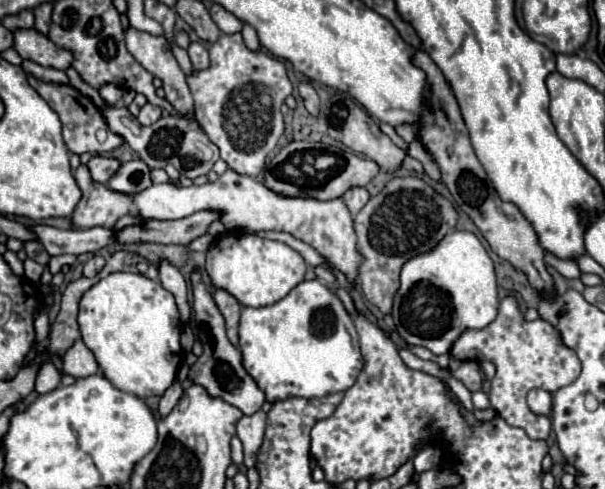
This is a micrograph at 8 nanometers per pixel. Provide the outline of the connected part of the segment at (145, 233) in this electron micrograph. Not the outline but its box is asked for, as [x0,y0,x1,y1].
[115,210,221,244]

